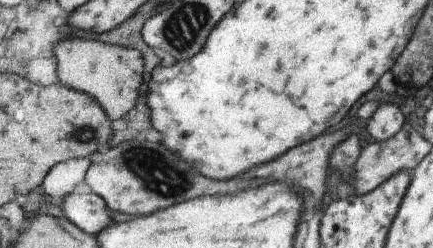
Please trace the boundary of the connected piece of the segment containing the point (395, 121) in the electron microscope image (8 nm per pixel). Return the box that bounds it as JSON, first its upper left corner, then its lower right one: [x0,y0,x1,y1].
[366,101,407,142]

